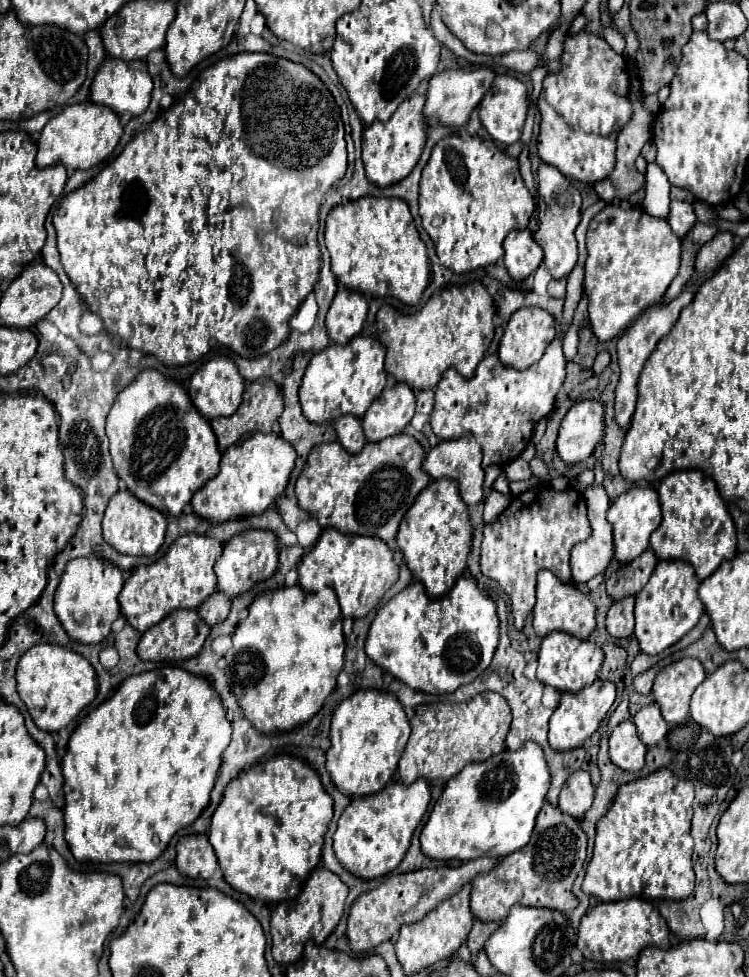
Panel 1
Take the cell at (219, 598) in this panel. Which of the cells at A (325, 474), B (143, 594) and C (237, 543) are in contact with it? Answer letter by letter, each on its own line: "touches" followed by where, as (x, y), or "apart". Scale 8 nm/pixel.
A: apart
B: touches (206, 598)
C: touches (224, 593)

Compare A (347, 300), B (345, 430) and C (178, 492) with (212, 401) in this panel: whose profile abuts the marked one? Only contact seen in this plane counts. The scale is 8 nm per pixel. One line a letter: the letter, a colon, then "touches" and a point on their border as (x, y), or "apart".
A: apart
B: apart
C: touches (194, 404)

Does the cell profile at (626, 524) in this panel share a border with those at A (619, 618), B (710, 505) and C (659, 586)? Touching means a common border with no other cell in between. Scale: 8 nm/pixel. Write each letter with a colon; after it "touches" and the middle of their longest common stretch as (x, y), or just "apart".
A: apart
B: touches (661, 515)
C: apart

